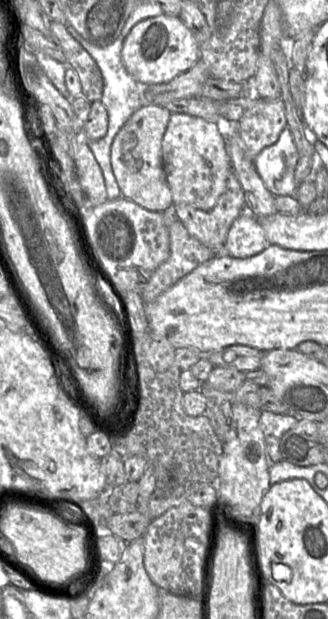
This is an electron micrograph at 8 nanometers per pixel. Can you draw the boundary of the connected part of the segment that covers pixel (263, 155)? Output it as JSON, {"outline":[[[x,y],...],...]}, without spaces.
{"outline":[[[284,128],[278,140],[264,148],[254,159],[256,170],[273,196],[295,196],[298,185],[294,170],[299,154],[289,128]]]}

